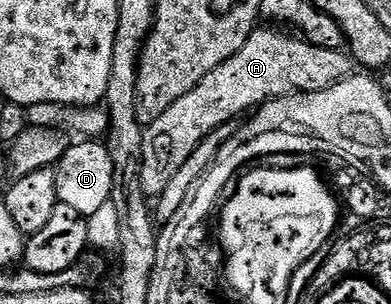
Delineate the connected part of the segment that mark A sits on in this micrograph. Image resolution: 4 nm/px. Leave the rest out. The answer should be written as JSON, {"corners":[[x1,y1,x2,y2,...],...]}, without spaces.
{"corners":[[275,26,256,27,245,46,241,46,233,58,221,62,217,70,205,74,205,78,201,78,201,82,197,82,185,98,177,98,177,102,173,102,173,106,157,118,157,122,146,125,141,186,148,197,158,198,165,186,169,186,173,174,181,170,189,154,193,154,193,150,197,150,203,139,217,130,217,126,238,121,242,112,250,113,270,101,282,100,284,96,325,90,352,75,352,72,353,60,346,51,334,52,313,46,302,36]]}

